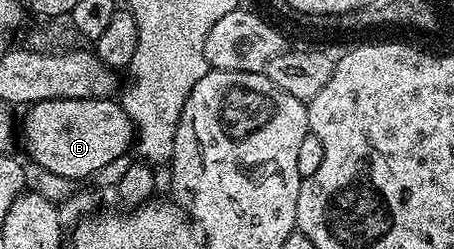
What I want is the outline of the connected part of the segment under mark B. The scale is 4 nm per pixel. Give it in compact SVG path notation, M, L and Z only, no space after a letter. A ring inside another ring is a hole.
M94 97L93 99L49 99L48 101L39 101L36 105L30 106L26 110L27 118L22 118L21 121L21 145L27 148L27 153L36 161L36 166L39 169L49 171L53 175L61 175L67 177L72 183L79 183L82 177L91 177L94 173L103 173L109 163L113 163L118 157L127 157L129 151L127 148L132 148L133 142L136 140L137 134L135 126L131 124L129 115L124 111L122 104L118 100L108 99L106 97Z

